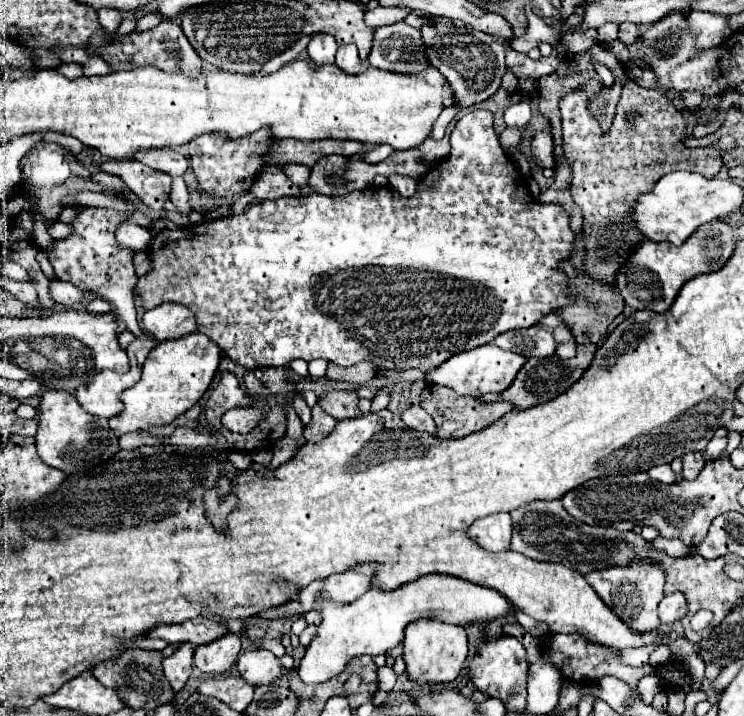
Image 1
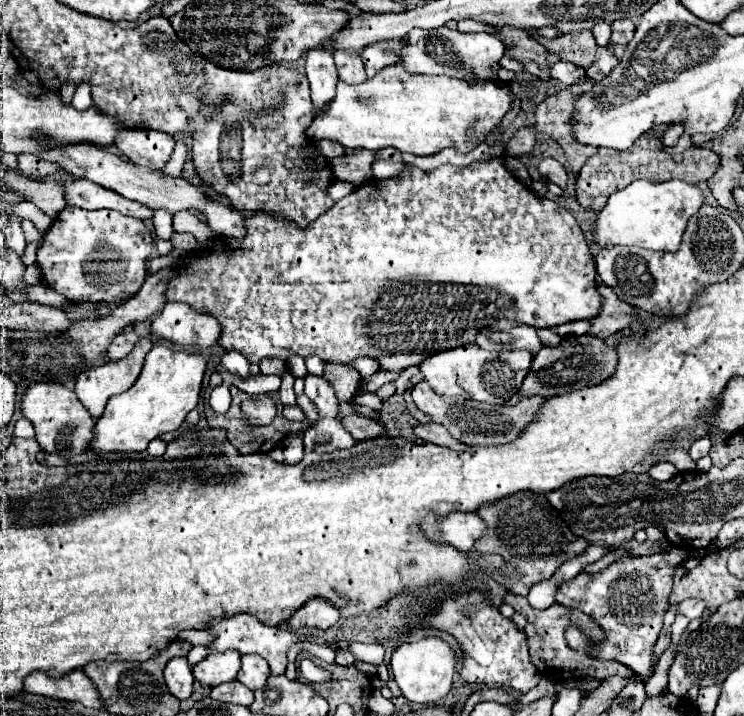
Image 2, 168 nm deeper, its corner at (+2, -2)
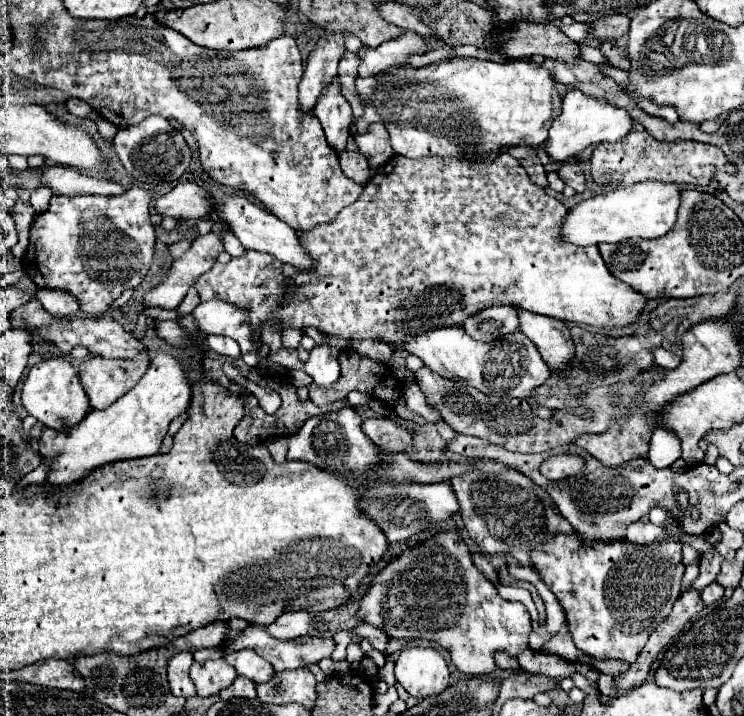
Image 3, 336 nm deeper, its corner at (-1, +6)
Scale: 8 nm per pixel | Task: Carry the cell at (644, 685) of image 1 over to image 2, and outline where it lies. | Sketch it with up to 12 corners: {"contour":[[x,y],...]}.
{"contour":[[678,548],[626,556],[560,584],[556,602],[588,614],[570,648],[652,676]]}

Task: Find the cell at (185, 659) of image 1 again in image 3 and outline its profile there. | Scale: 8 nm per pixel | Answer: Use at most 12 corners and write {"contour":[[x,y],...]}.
{"contour":[[179,652],[169,660],[167,678],[171,692],[195,696],[189,676],[193,654]]}

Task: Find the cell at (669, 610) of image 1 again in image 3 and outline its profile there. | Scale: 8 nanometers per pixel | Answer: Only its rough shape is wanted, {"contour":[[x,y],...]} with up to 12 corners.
{"contour":[[717,582],[701,592],[705,604],[717,602],[723,596],[723,588]]}

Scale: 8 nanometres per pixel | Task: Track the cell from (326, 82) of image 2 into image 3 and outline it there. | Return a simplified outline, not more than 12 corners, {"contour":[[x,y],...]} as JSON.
{"contour":[[339,76],[313,108],[327,144],[341,152],[353,114],[341,94]]}

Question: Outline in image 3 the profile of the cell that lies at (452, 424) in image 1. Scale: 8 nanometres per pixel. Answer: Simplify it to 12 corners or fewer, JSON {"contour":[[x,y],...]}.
{"contour":[[437,376],[415,382],[455,432],[521,454],[547,452],[603,432],[611,388],[575,394],[569,408],[539,418],[527,400]]}

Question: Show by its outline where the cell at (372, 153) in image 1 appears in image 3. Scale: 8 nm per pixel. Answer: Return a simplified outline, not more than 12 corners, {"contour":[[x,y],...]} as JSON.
{"contour":[[359,150],[339,152],[341,170],[363,186],[371,178],[369,160]]}

